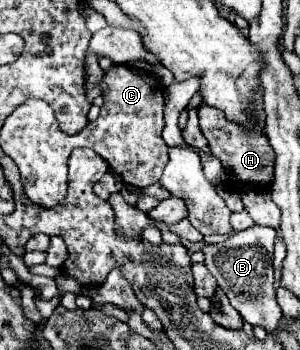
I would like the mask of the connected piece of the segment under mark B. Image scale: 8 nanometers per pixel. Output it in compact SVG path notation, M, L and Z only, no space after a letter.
M252 226L250 230L238 232L228 238L228 242L206 244L204 246L204 264L210 274L218 280L218 286L228 296L230 304L244 316L244 322L252 326L266 328L268 334L274 334L278 322L282 318L282 310L276 302L276 288L272 276L272 254L274 254L274 238L276 230L268 226Z

